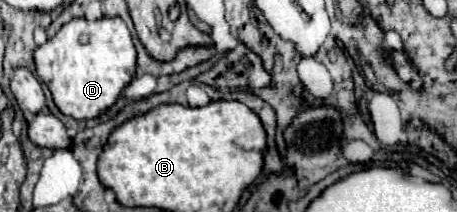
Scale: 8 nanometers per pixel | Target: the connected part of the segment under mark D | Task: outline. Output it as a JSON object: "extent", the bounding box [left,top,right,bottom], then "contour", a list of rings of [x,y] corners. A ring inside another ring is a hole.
{"extent":[33,18,135,120],"contour":[[[77,18],[39,46],[33,54],[37,76],[51,90],[53,102],[61,114],[75,120],[95,118],[107,110],[123,92],[123,86],[135,76],[135,46],[129,28],[121,18],[85,20]]]}

